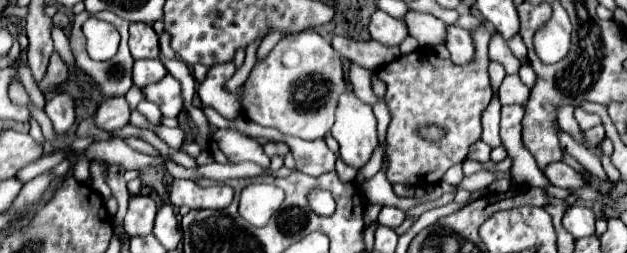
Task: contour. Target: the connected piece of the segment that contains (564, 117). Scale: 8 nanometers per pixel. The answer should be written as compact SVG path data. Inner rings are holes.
M560 106L557 111L557 121L562 130L571 134L577 142L583 144L585 141L584 133L575 120L574 109L572 106Z

